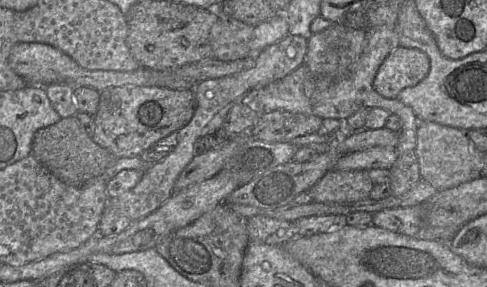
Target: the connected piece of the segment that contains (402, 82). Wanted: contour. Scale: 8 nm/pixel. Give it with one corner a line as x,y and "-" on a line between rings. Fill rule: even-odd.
399,46
382,62
373,81
374,89
387,98
397,98
407,87
421,82
429,73
430,60
419,49

